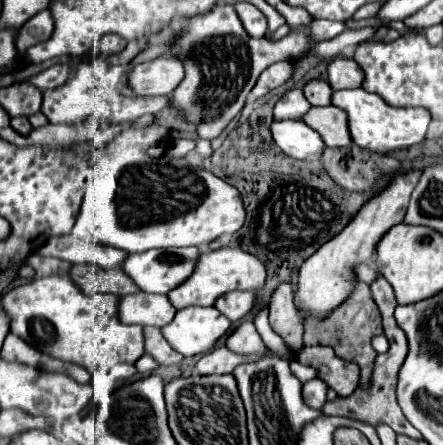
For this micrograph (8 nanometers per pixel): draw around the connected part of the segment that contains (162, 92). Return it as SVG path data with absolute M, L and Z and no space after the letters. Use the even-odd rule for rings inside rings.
M158 56L138 64L128 74L128 84L134 96L166 96L176 90L184 78L184 68L174 56Z

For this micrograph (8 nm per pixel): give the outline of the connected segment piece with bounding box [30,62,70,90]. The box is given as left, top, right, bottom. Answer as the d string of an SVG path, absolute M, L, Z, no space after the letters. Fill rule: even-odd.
M60 62L60 64L46 68L44 72L36 74L34 78L30 78L30 82L36 84L40 90L48 90L48 88L54 88L54 86L60 86L62 82L66 82L68 76L70 76L70 66Z

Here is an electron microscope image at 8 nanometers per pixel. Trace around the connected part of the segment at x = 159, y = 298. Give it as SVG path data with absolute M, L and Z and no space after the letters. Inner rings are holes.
M136 292L120 298L118 314L120 314L120 322L124 324L162 328L172 320L176 308L172 308L172 304L164 294Z

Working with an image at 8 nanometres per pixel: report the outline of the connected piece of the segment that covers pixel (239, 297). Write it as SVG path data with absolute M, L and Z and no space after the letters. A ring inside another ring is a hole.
M236 290L228 292L226 296L220 296L214 308L218 308L230 322L238 322L252 310L252 306L254 306L254 292Z

